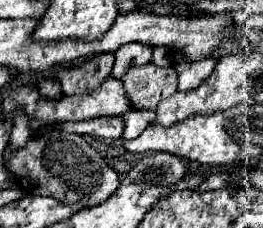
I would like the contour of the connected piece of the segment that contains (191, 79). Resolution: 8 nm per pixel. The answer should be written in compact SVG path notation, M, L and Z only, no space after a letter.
M171 49L171 65L179 77L179 91L199 87L211 75L211 71L215 69L215 65L219 61L219 59L211 59L211 57L191 61L191 59L183 57L181 53L183 51Z

